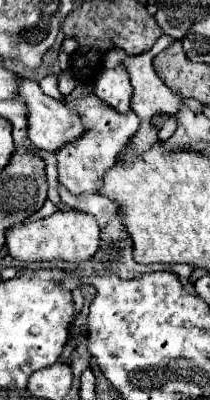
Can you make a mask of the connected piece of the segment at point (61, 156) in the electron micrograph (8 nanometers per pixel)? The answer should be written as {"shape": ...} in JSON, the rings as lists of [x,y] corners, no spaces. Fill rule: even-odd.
{"shape":[[[88,94],[82,100],[64,100],[70,104],[70,108],[76,108],[76,112],[86,120],[86,136],[78,140],[78,144],[68,144],[62,152],[58,152],[58,180],[74,194],[80,196],[84,192],[98,194],[102,188],[102,178],[106,170],[110,170],[112,164],[116,164],[118,154],[126,146],[126,142],[132,138],[132,134],[138,130],[138,116],[134,112],[128,112],[128,116],[122,116],[120,112],[114,112],[106,108],[106,104],[100,104],[100,100],[94,94]]]}

